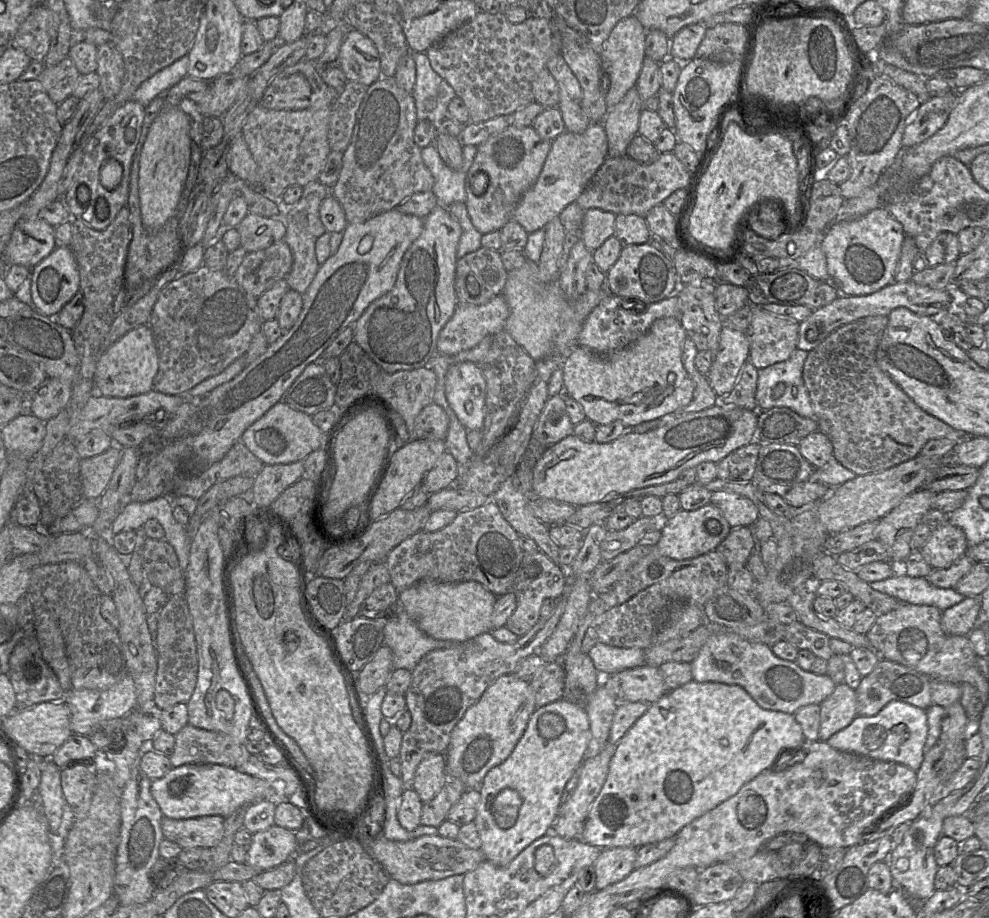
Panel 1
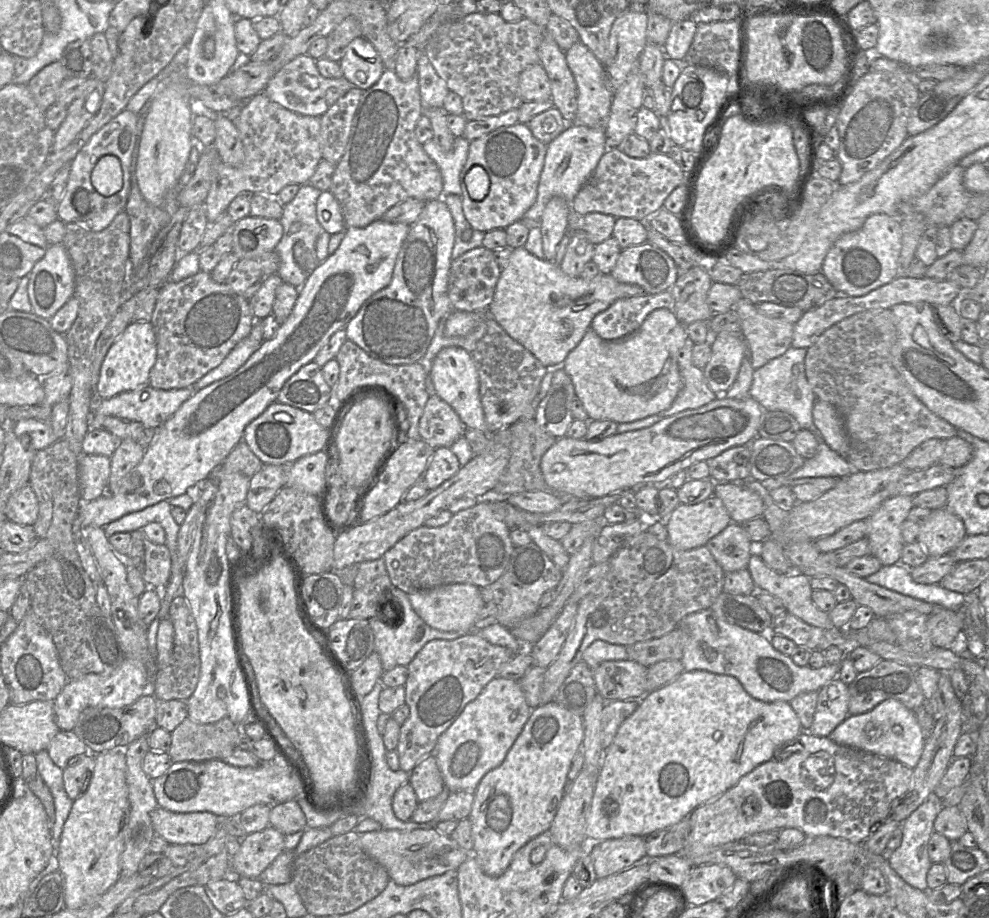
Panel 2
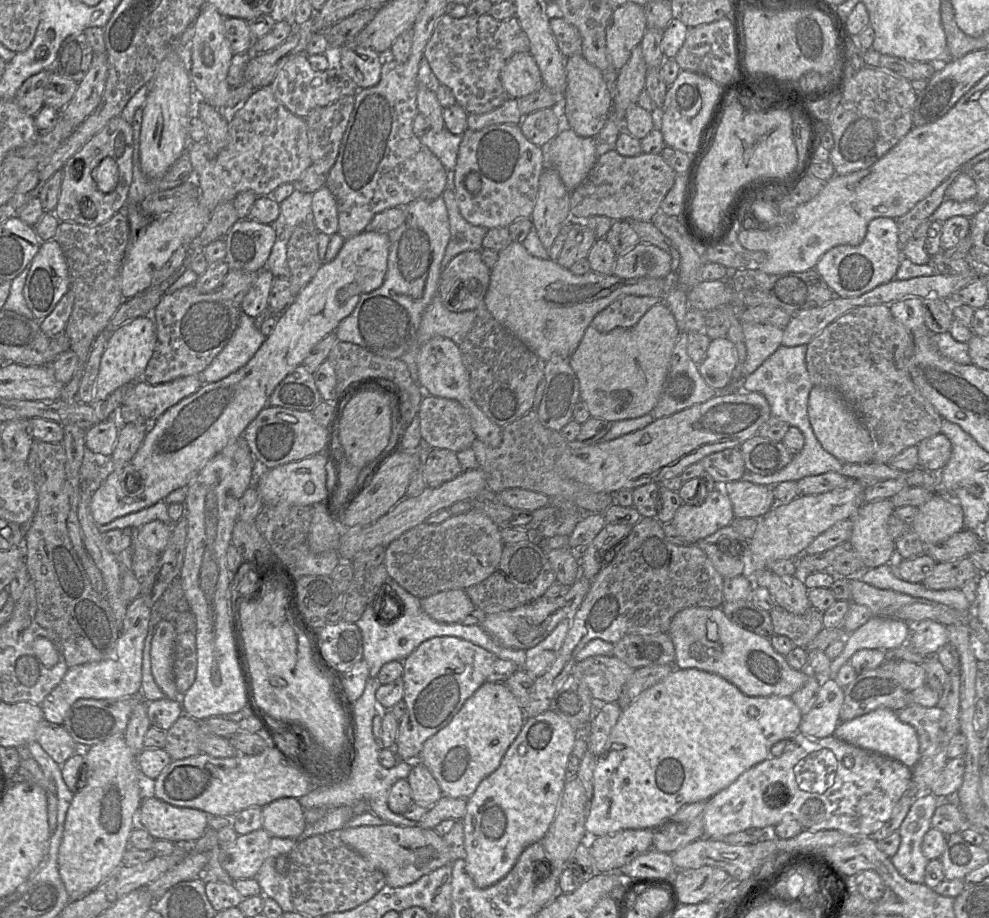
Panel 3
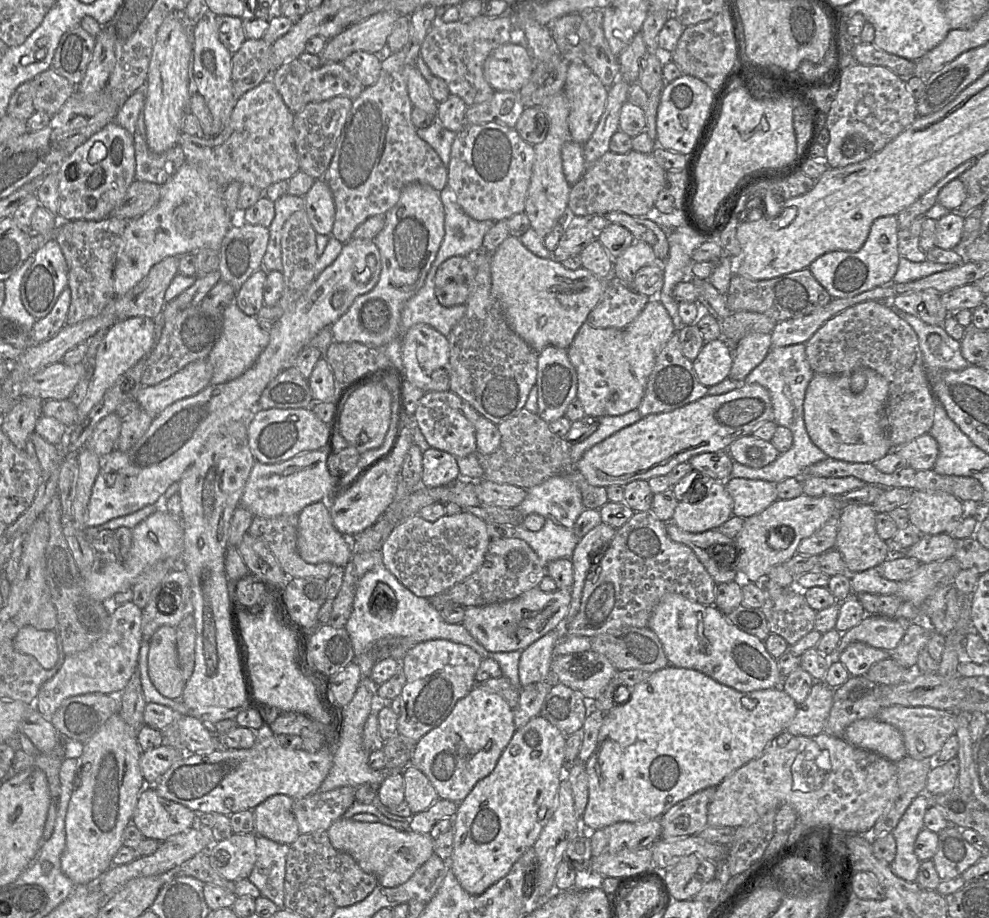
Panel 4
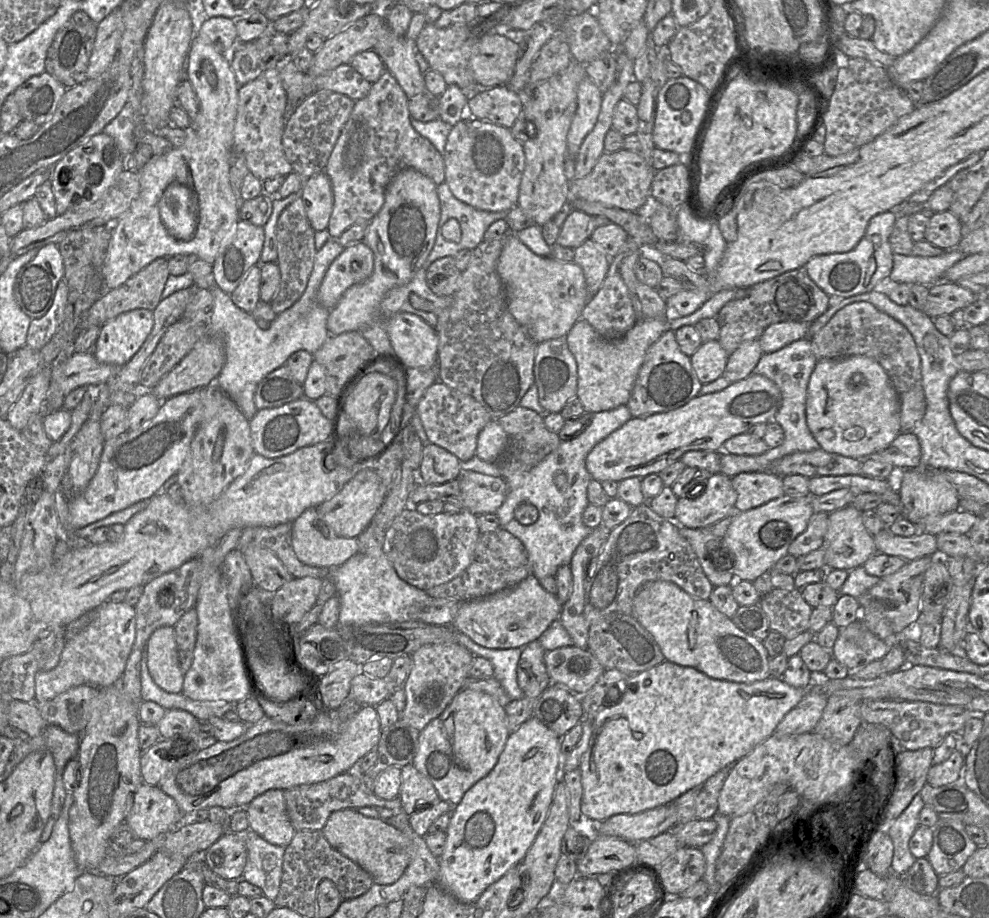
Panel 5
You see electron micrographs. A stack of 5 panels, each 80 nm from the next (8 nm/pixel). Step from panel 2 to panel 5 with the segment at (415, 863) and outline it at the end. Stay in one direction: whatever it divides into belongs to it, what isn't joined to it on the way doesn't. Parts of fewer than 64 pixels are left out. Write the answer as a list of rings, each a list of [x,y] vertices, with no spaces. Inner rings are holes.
[[[357,809],[333,812],[322,832],[334,849],[357,863],[379,885],[395,883],[415,855],[413,842],[405,833],[382,819],[366,817]]]

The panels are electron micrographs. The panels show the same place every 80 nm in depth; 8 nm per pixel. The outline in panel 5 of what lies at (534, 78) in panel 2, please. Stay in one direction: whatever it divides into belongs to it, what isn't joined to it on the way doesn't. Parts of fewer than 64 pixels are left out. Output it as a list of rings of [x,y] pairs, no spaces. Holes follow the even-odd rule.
[[[497,31],[483,35],[475,46],[470,67],[475,81],[483,87],[507,85],[519,55],[519,45]]]

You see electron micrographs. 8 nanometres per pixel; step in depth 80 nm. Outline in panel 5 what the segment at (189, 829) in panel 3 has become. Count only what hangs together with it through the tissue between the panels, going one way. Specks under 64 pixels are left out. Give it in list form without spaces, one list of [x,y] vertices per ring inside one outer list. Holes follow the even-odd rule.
[[[141,783],[133,797],[125,822],[144,841],[171,832],[184,822],[178,803],[157,785]]]

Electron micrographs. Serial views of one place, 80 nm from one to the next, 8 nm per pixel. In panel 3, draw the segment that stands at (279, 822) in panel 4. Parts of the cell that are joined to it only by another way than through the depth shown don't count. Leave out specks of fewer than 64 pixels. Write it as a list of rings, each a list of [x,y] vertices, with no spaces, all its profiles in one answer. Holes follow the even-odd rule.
[[[279,798],[262,807],[262,828],[273,837],[298,840],[306,825],[305,810],[296,798]]]

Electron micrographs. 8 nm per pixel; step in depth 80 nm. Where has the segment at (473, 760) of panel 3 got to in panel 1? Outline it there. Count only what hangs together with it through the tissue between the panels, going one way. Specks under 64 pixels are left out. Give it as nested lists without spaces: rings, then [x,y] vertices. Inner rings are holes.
[[[515,674],[500,676],[454,727],[445,752],[446,772],[459,778],[467,789],[479,789],[486,774],[513,752],[536,708],[534,693],[528,681]]]

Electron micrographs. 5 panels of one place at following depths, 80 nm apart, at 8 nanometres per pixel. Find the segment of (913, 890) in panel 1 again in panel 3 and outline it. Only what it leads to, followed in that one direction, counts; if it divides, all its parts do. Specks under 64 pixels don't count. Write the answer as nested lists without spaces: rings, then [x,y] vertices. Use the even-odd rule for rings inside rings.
[[[931,793],[920,794],[911,805],[898,829],[901,842],[891,862],[905,879],[924,883],[928,859],[923,855],[922,842],[931,826],[932,816],[941,800]]]

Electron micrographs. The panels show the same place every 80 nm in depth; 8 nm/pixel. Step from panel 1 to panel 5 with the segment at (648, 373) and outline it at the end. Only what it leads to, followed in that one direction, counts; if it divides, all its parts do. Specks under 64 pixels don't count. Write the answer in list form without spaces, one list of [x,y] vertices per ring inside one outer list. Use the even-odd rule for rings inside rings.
[[[580,318],[575,323],[566,338],[577,363],[576,397],[581,401],[587,415],[627,404],[647,350],[668,329],[670,327],[667,320],[639,319],[624,336],[609,340],[600,336],[584,319]]]

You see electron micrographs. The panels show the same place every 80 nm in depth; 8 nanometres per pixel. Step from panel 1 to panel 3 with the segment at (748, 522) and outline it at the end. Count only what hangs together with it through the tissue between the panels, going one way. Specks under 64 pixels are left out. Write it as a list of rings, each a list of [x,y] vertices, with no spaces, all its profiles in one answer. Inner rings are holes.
[[[738,480],[722,485],[728,495],[734,516],[743,519],[759,519],[775,505],[772,487]]]

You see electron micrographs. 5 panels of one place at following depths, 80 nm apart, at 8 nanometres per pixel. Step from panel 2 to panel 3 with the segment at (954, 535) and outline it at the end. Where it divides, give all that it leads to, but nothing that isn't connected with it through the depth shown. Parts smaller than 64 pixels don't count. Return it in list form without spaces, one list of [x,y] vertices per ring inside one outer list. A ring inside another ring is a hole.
[[[934,494],[918,507],[909,527],[924,545],[937,544],[964,529],[963,511],[946,496]]]

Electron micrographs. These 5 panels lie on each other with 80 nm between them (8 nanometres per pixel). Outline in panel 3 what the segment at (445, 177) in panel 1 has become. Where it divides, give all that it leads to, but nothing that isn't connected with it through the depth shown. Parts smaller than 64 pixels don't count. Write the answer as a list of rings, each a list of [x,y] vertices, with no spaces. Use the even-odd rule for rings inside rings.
[[[446,128],[439,132],[430,129],[420,140],[444,166],[447,173],[447,188],[454,191],[454,170],[462,135],[453,134]]]

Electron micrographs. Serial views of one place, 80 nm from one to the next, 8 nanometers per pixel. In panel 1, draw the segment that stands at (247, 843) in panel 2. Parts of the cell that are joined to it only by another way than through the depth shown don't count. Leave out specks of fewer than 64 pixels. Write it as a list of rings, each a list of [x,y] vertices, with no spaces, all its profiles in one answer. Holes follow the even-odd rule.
[[[273,825],[253,833],[246,864],[263,871],[272,869],[293,857],[299,846],[294,831]]]

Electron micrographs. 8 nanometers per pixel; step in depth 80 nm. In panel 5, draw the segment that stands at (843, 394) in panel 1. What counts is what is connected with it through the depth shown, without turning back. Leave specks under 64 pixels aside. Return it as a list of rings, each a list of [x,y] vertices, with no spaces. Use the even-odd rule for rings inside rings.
[[[855,302],[839,310],[810,338],[817,360],[865,356],[876,360],[888,374],[900,401],[901,433],[912,433],[922,421],[926,400],[922,384],[921,359],[915,341],[900,322],[868,302]]]

